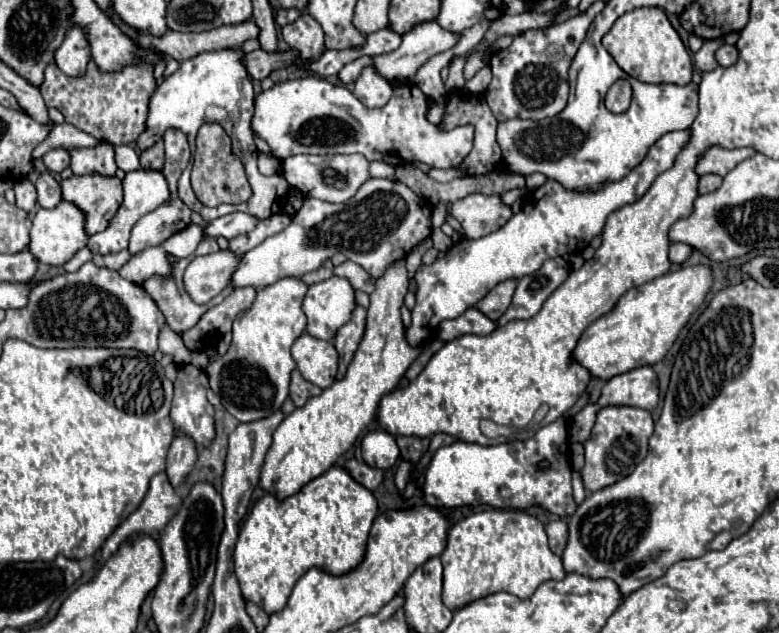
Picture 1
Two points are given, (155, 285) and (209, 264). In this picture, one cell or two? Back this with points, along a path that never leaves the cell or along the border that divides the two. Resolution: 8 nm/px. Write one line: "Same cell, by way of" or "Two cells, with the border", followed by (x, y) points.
Two cells, with the border (191, 258), (190, 264), (184, 271), (182, 281), (183, 290), (186, 290), (186, 293), (194, 303), (209, 303), (223, 290), (228, 289)

